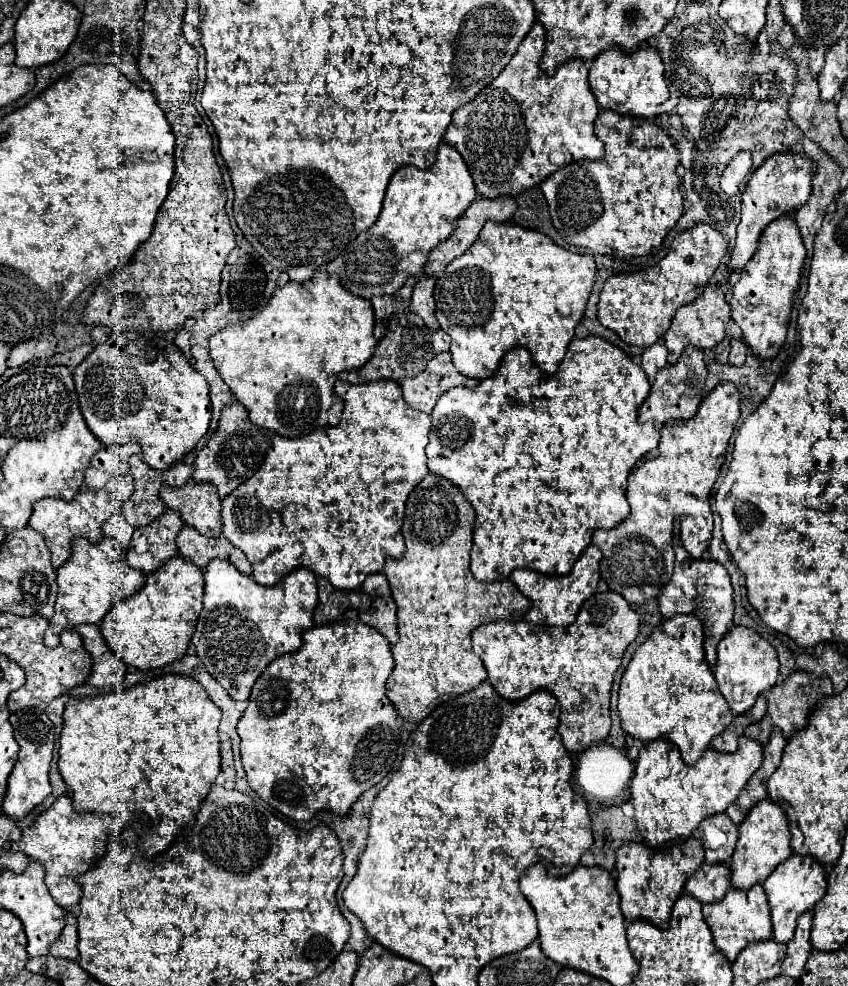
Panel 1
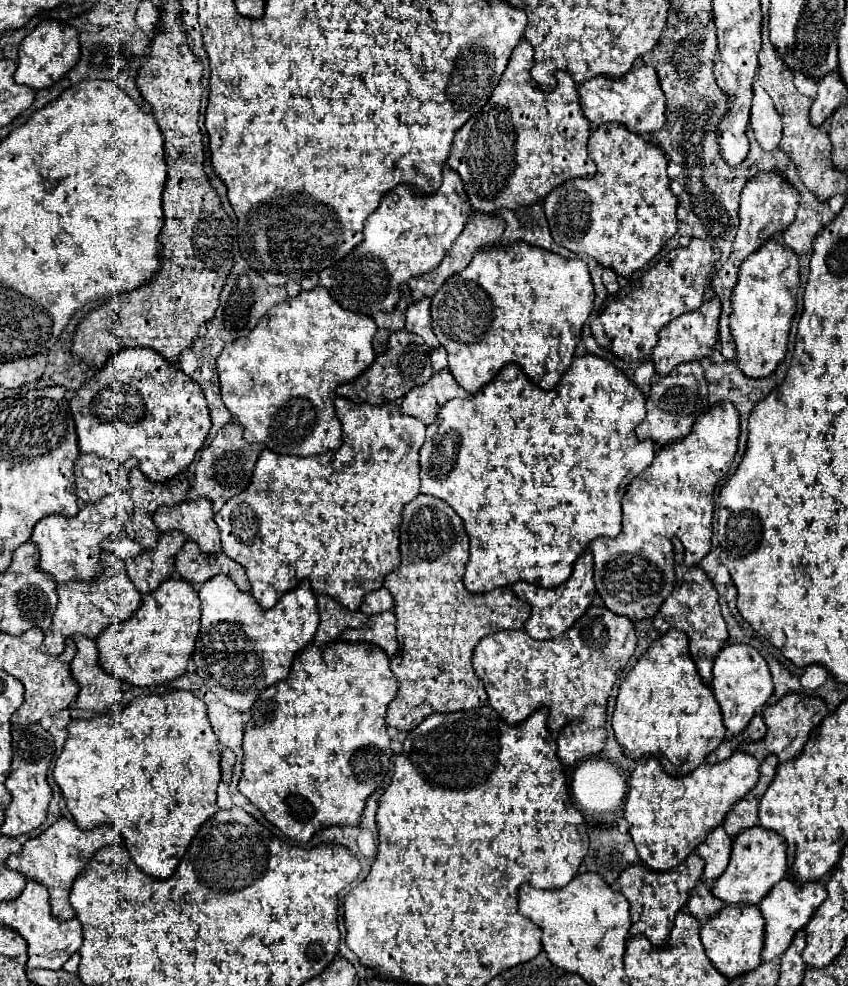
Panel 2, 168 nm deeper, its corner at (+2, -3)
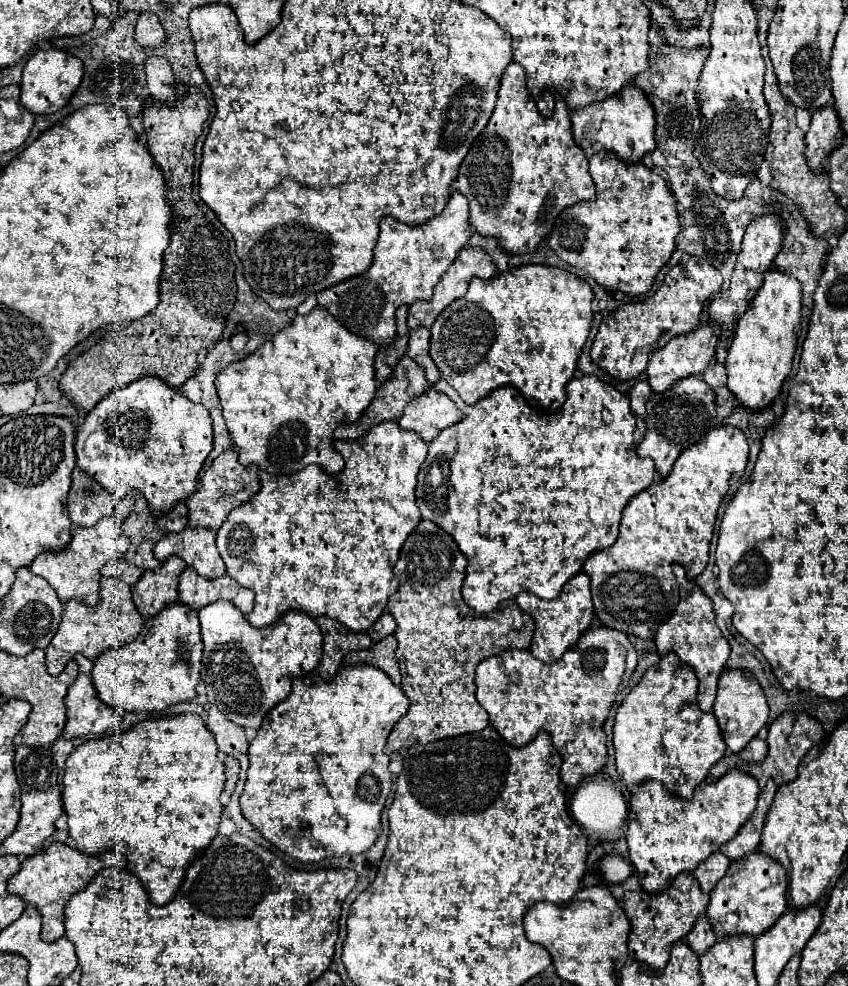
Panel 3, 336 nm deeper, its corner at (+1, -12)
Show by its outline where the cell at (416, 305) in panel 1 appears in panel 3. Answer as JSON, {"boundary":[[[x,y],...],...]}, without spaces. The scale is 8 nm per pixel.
{"boundary":[[[424,326],[416,328],[410,332],[410,340],[408,340],[408,356],[418,362],[418,366],[422,366],[426,370],[426,380],[430,386],[434,386],[440,380],[438,368],[432,362],[430,354],[428,354],[428,342],[430,342],[430,330],[426,330]]]}

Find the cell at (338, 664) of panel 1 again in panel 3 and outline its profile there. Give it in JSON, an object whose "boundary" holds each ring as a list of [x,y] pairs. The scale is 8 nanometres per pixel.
{"boundary":[[[362,664],[362,666],[344,666],[338,676],[330,682],[324,682],[316,672],[312,672],[310,676],[298,678],[292,684],[292,692],[290,696],[280,702],[278,706],[274,706],[268,716],[262,722],[262,728],[258,730],[258,736],[254,738],[254,742],[248,748],[248,758],[250,758],[250,768],[248,768],[248,780],[244,786],[244,792],[240,796],[240,808],[242,808],[242,816],[272,844],[276,846],[280,852],[292,856],[298,862],[318,862],[322,858],[332,858],[332,856],[342,856],[342,854],[362,854],[364,850],[368,850],[376,838],[382,832],[380,826],[380,814],[386,802],[386,796],[390,792],[392,786],[392,774],[388,770],[388,754],[384,754],[384,744],[388,734],[392,732],[394,724],[408,712],[408,698],[404,696],[404,692],[392,684],[390,678],[386,678],[386,674],[374,666]]]}

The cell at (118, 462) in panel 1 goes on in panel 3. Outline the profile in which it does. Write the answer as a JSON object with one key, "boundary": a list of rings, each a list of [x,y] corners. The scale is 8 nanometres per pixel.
{"boundary":[[[82,470],[72,472],[72,486],[68,494],[68,516],[74,528],[94,526],[104,516],[118,516],[124,520],[132,508],[122,506],[122,500],[116,500],[102,484],[94,478],[82,474]]]}

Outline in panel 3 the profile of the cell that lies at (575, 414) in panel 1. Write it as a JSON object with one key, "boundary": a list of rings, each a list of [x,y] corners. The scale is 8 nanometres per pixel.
{"boundary":[[[580,376],[580,378],[572,378],[566,386],[566,394],[568,400],[566,404],[558,410],[558,412],[542,412],[542,410],[534,410],[528,406],[528,402],[524,400],[524,396],[512,388],[512,386],[502,386],[498,390],[494,390],[492,394],[488,394],[486,398],[482,398],[476,405],[467,405],[458,396],[457,392],[445,381],[440,379],[433,386],[436,390],[445,393],[453,400],[457,407],[466,414],[466,418],[462,422],[458,422],[456,426],[450,426],[446,430],[442,430],[430,444],[428,444],[428,456],[420,468],[418,474],[418,486],[416,486],[416,504],[422,512],[422,518],[434,522],[436,526],[440,526],[442,530],[446,530],[454,542],[458,544],[460,552],[466,556],[468,560],[468,568],[466,568],[466,578],[462,584],[462,598],[464,602],[476,612],[476,614],[486,614],[492,612],[502,600],[510,600],[516,598],[520,592],[530,592],[536,594],[538,598],[558,598],[562,592],[562,586],[574,578],[578,572],[582,572],[582,566],[586,562],[586,558],[598,550],[606,550],[608,546],[612,546],[618,538],[618,524],[620,524],[620,516],[624,506],[642,490],[650,488],[654,484],[654,462],[650,462],[648,458],[640,458],[636,456],[636,446],[642,442],[644,432],[646,432],[646,424],[642,418],[634,416],[634,412],[630,410],[630,400],[620,394],[618,390],[614,390],[610,384],[598,380],[596,376]]]}

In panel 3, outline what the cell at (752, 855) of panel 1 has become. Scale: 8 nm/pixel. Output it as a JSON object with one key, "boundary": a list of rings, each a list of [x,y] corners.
{"boundary":[[[756,854],[760,856],[758,862],[746,862],[746,860],[736,860],[730,864],[730,870],[724,874],[724,878],[718,882],[718,886],[714,886],[714,890],[710,892],[710,904],[708,904],[708,910],[706,910],[706,916],[708,916],[708,922],[712,924],[712,930],[718,938],[724,938],[724,936],[732,936],[732,934],[748,934],[748,936],[760,936],[762,932],[766,932],[770,926],[774,926],[774,922],[788,910],[788,902],[786,902],[786,870],[774,862],[772,858],[764,858],[762,854]]]}

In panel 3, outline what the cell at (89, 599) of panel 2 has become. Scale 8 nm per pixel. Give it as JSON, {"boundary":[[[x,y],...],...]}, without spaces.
{"boundary":[[[102,576],[100,598],[100,604],[94,606],[94,608],[86,606],[78,600],[70,600],[70,602],[64,604],[60,630],[56,632],[50,646],[46,648],[46,666],[48,666],[48,672],[52,676],[58,676],[66,668],[66,664],[70,660],[74,660],[76,654],[82,654],[88,660],[96,660],[102,652],[124,646],[140,634],[140,630],[144,626],[144,620],[134,606],[132,592],[130,592],[128,584],[124,584],[118,578]]]}

